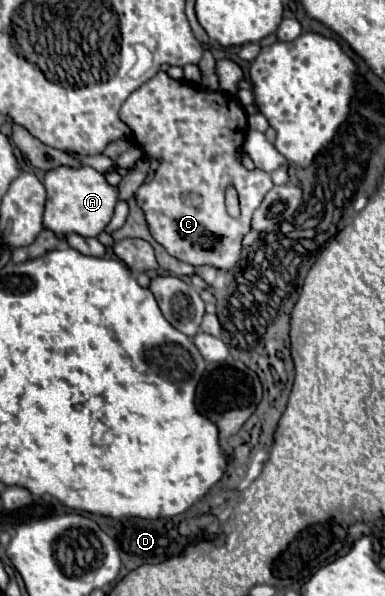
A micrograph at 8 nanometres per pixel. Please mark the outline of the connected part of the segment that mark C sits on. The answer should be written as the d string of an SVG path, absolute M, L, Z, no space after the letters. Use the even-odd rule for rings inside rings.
M160 71L124 101L120 119L130 127L132 139L144 151L144 157L150 161L158 159L158 169L154 171L152 181L148 185L140 185L136 191L138 207L146 217L152 237L180 261L194 267L208 265L224 273L230 271L242 255L242 239L250 231L252 213L260 207L268 189L272 189L272 179L266 171L248 171L238 157L248 131L248 115L244 107L236 101L236 97L224 91L208 91L188 81L170 79L164 71ZM230 185L234 185L240 195L242 215L238 219L228 217L224 205L226 187Z

